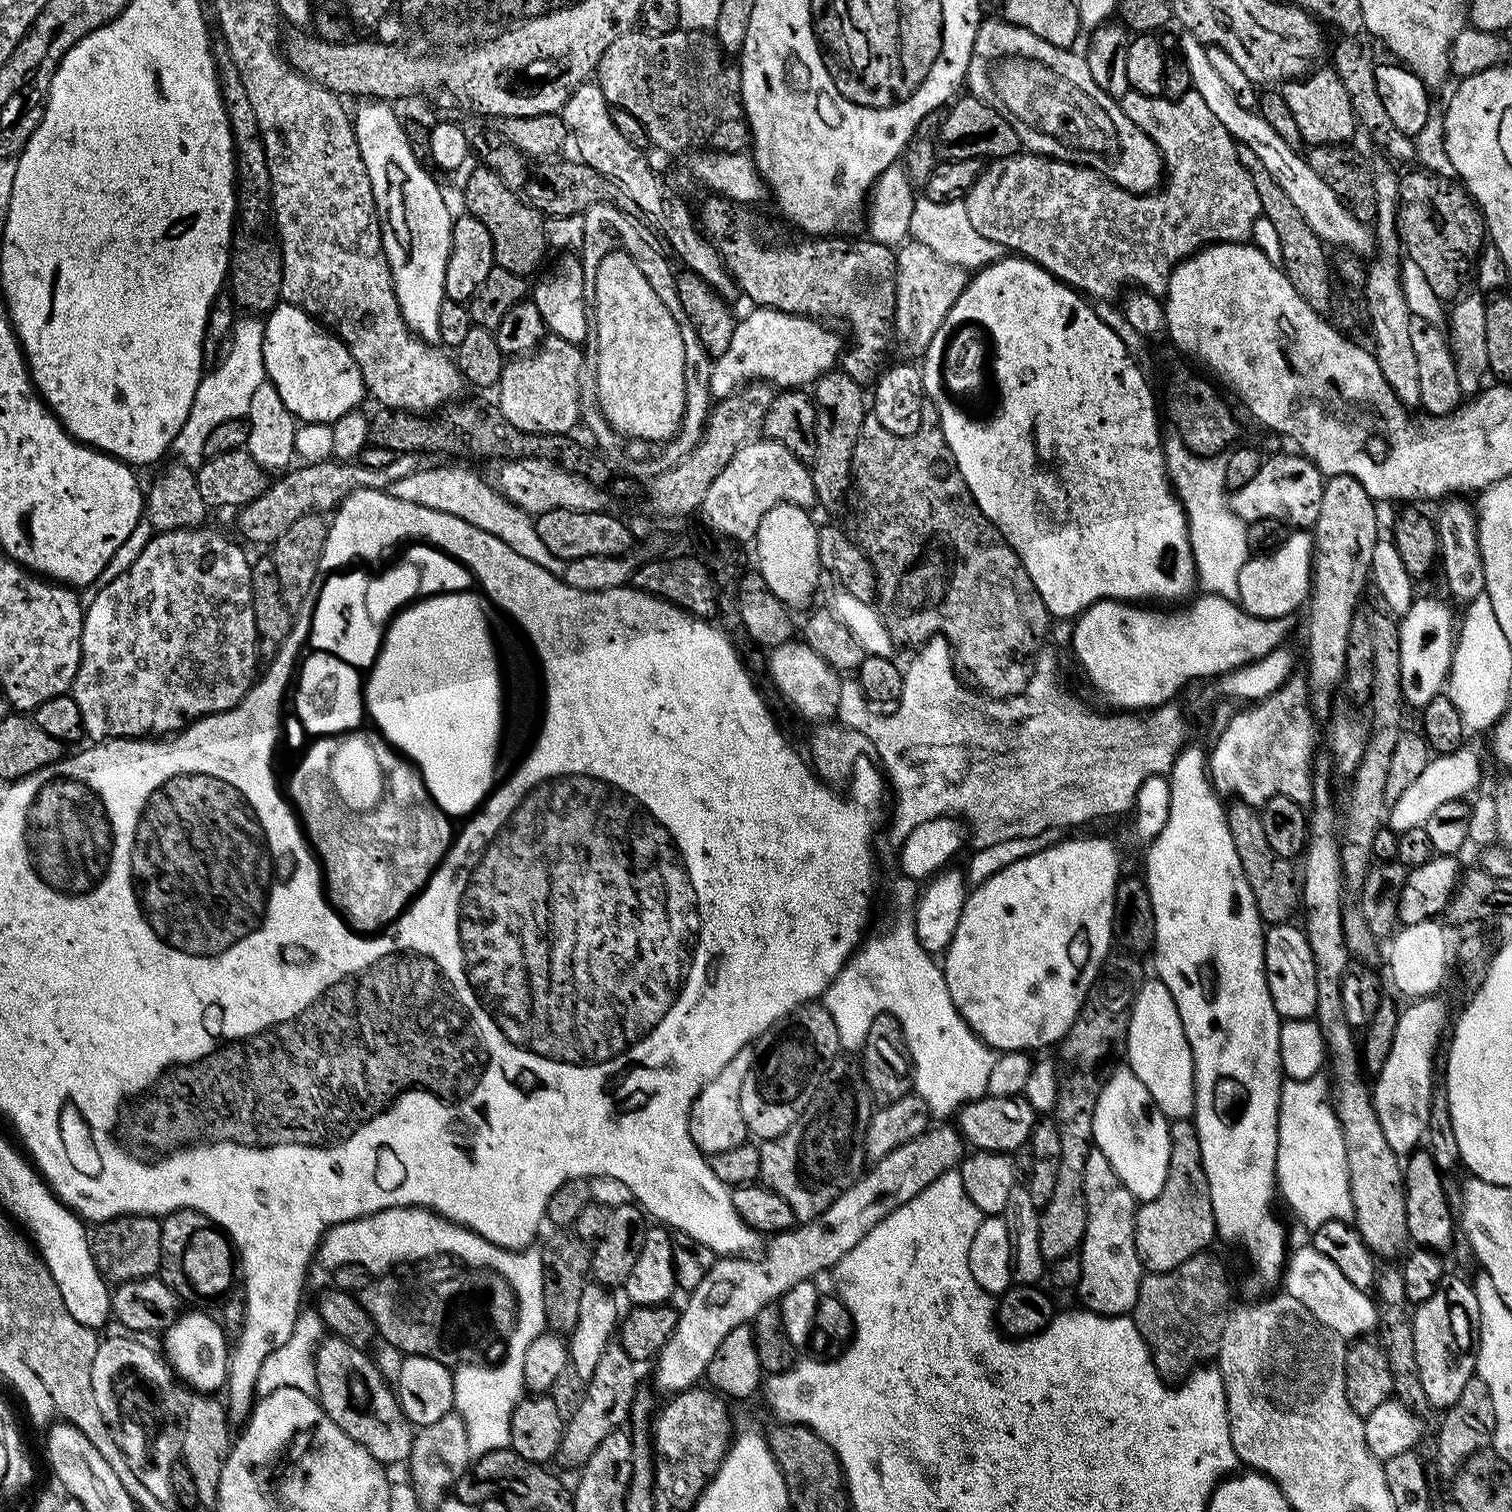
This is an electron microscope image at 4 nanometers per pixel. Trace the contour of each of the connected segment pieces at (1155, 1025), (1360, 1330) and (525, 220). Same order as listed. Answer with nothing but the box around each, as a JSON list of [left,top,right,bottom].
[[1126,978,1196,1121],[1282,1246,1377,1338],[463,166,546,277]]

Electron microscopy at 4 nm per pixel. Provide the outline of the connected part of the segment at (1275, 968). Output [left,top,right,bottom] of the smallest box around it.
[1264,923,1318,1020]

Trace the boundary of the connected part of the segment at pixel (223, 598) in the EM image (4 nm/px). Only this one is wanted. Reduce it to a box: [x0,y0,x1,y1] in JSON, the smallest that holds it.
[71,526,258,742]

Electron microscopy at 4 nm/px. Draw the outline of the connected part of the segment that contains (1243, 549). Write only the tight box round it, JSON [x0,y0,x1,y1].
[1162,434,1250,601]

